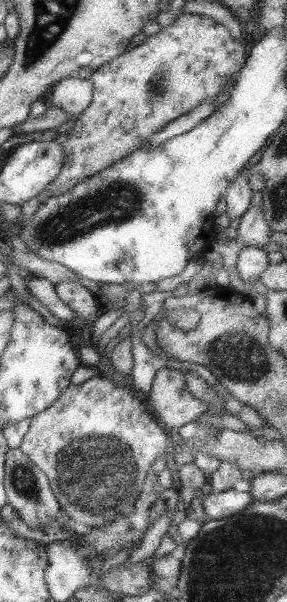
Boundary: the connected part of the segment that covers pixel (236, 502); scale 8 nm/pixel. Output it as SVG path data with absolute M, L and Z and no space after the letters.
M234 489L225 492L208 492L206 490L205 495L203 501L205 520L218 519L239 512L252 501L252 496L248 492L239 492Z

